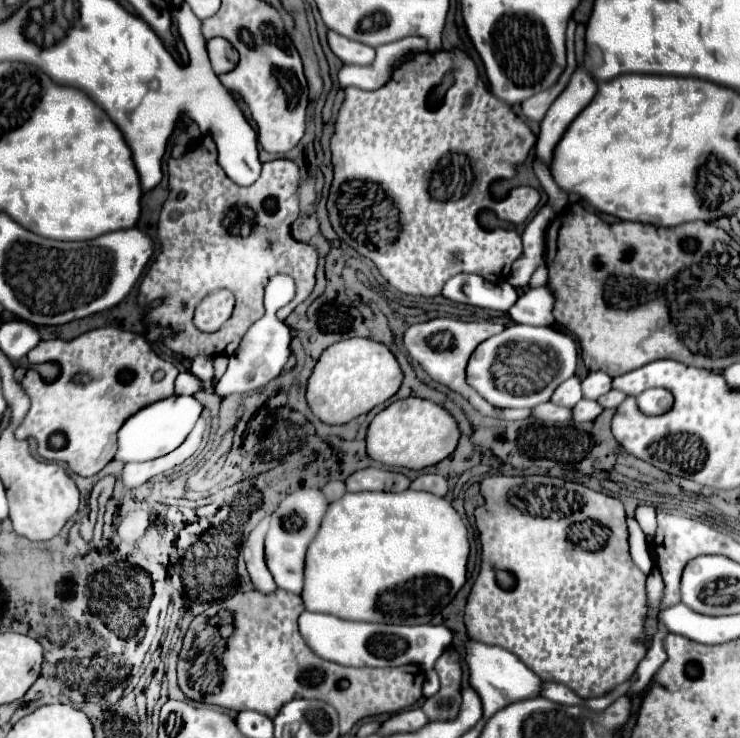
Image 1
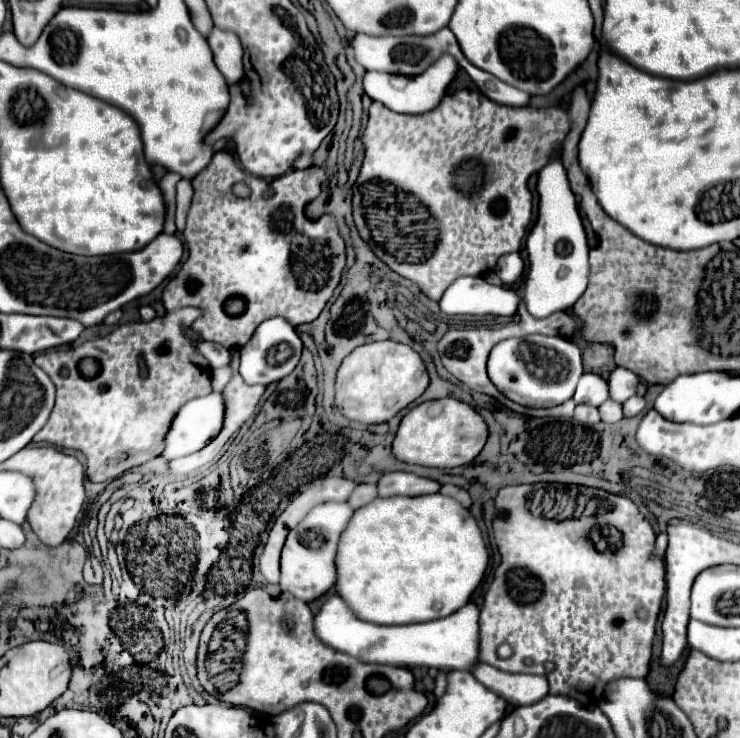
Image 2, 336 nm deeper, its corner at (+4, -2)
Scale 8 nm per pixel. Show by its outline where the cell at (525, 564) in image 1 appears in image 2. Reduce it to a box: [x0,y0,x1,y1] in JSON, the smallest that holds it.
[479,485,665,706]

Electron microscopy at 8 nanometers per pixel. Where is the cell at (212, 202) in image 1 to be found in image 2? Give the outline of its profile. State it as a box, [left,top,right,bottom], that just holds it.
[163,153,345,349]

